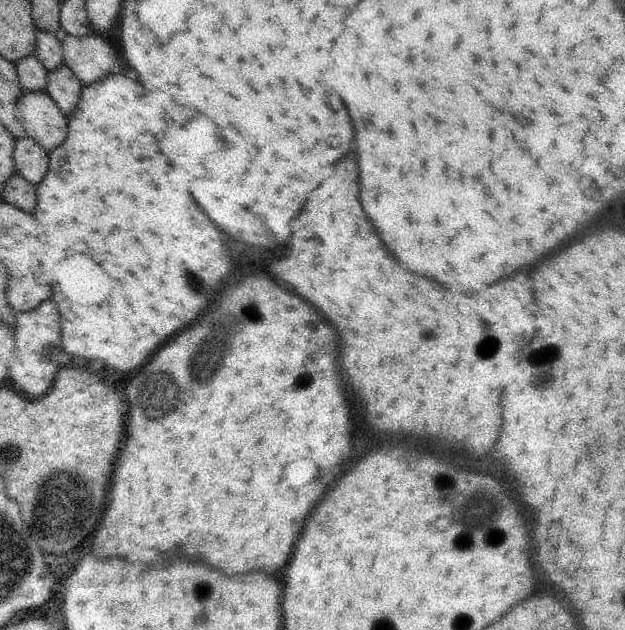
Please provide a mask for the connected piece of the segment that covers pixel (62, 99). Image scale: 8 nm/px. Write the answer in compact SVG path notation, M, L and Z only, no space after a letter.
M65 63L58 68L48 71L48 86L46 92L56 102L56 106L65 117L70 116L76 110L82 94L83 82L68 68Z

